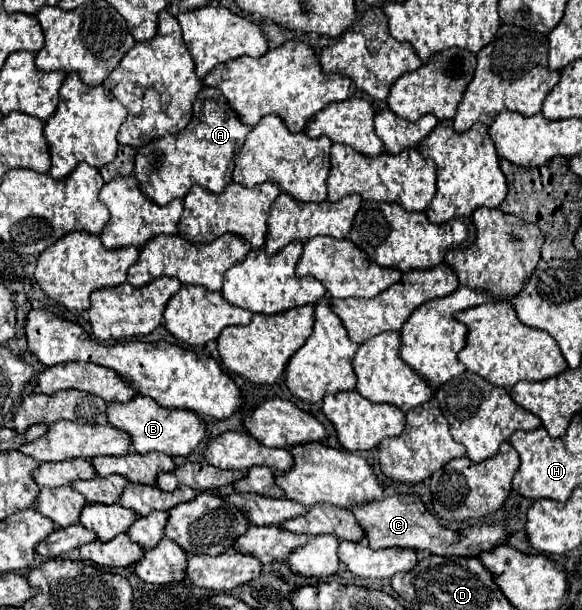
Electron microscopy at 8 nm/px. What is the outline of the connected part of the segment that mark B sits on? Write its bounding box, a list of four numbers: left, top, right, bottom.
[107,394,207,456]

